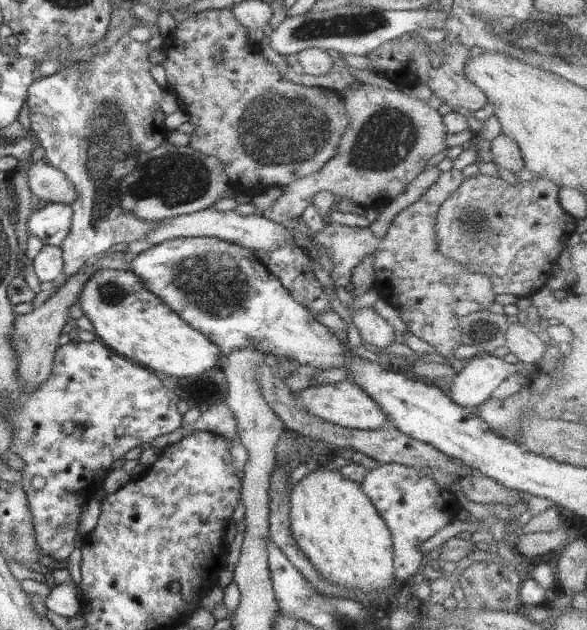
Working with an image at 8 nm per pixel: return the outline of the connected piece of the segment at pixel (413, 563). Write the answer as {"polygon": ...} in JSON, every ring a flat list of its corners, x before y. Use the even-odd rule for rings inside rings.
{"polygon":[[397,463,367,470,360,488,390,529,396,583,399,586,410,584,412,578,421,573,426,560,426,556,419,551,420,545,445,525,452,525,461,510,457,497,453,491,439,486,429,474]]}

